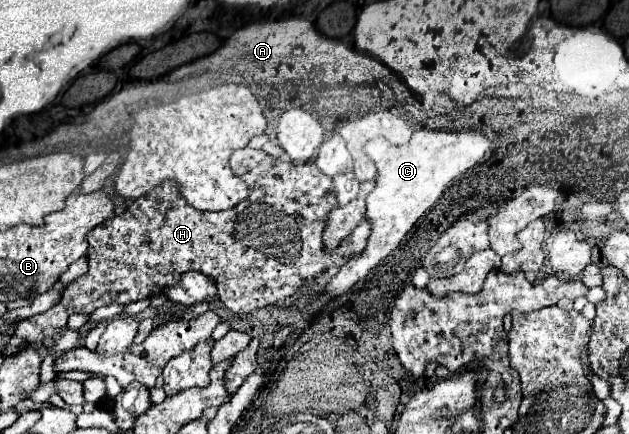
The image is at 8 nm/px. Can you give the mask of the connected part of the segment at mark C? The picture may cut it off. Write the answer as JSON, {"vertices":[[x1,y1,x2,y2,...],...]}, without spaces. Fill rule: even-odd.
{"vertices":[[421,129,413,133,407,145,391,145,385,139,375,139,371,143,371,157,377,165,377,185,367,197,367,219,373,225,373,233,361,257,347,261,339,273,327,283,325,295,339,297,349,291,359,279,363,279,375,265,379,265,409,233,409,229,421,219,421,215,431,209,445,189,457,177,437,177,437,173,469,171,485,161,491,153,493,141,479,131,445,131,445,129],[435,173,435,175,431,175]]}

